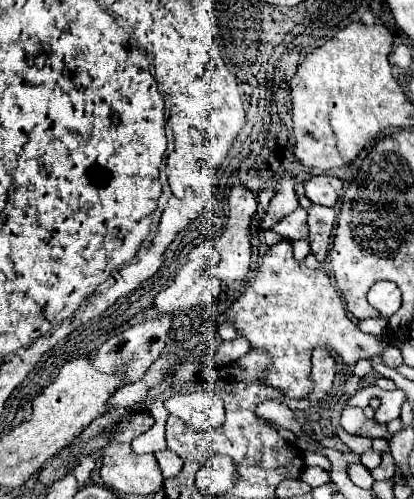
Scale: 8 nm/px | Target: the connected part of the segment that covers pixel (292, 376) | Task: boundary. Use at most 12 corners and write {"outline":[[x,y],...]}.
{"outline":[[266,251],[254,285],[218,317],[268,351],[284,397],[314,389],[310,355],[378,357],[386,335],[348,319],[326,269]]}

